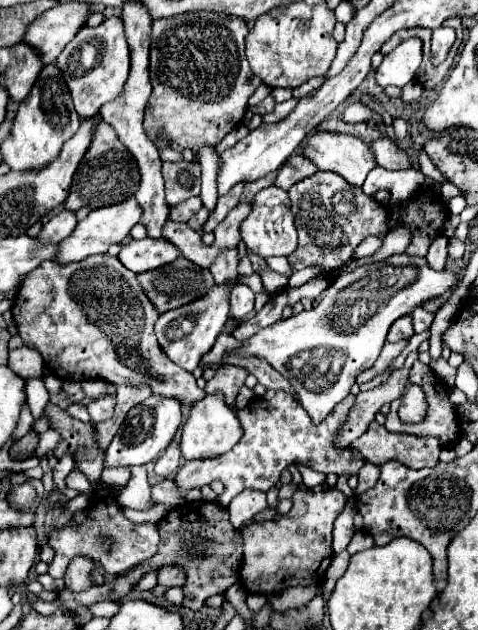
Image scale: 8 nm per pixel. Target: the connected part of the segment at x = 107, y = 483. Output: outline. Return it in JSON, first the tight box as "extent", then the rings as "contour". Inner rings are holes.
{"extent":[48,467,158,577],"contour":[[[130,467],[105,468],[102,473],[100,487],[94,491],[92,505],[88,509],[88,519],[80,523],[72,523],[60,531],[54,531],[48,539],[48,545],[54,549],[54,559],[48,565],[48,575],[62,577],[70,559],[76,555],[92,557],[100,567],[104,567],[110,575],[122,575],[124,571],[140,565],[142,561],[150,559],[158,549],[158,531],[156,525],[134,525],[122,515],[122,507],[116,503],[116,493],[126,487],[130,481]],[[110,541],[110,543],[104,543]]]}

